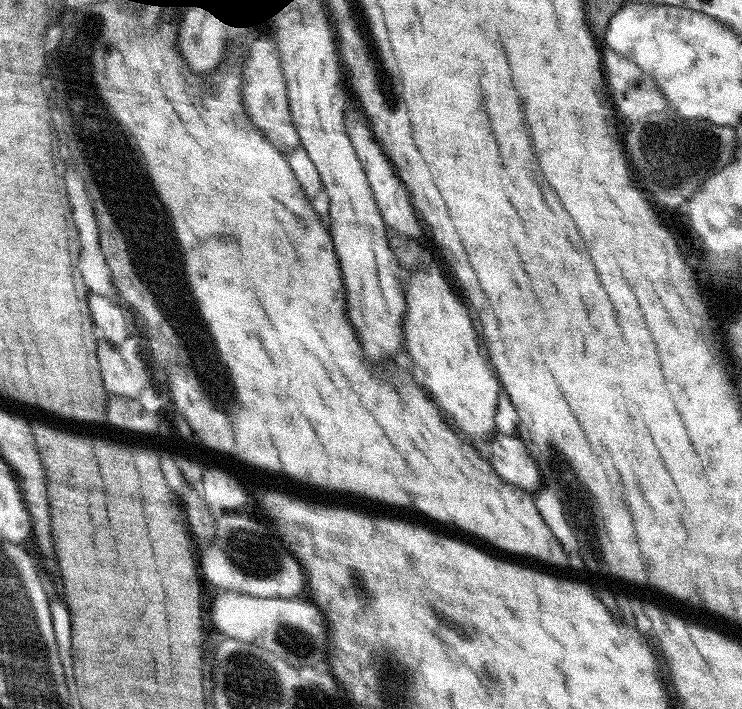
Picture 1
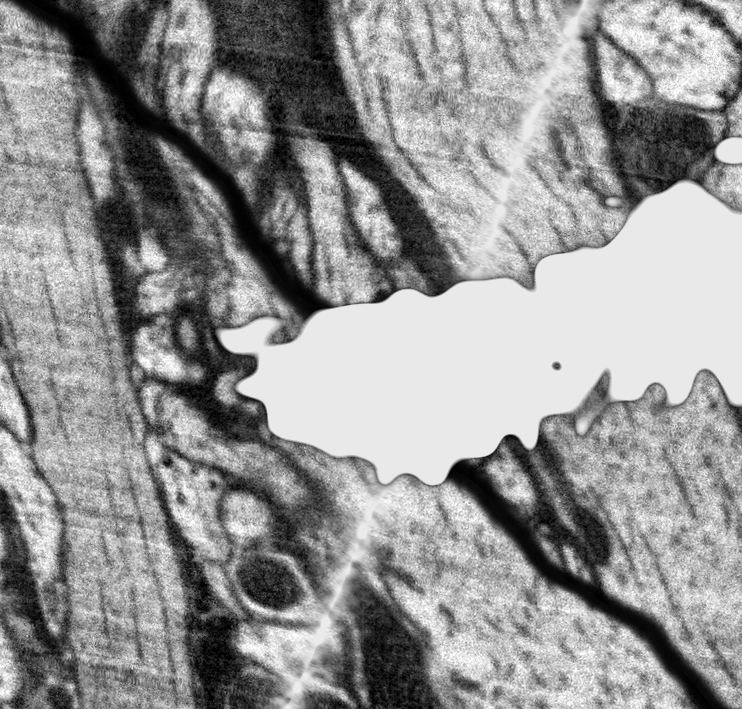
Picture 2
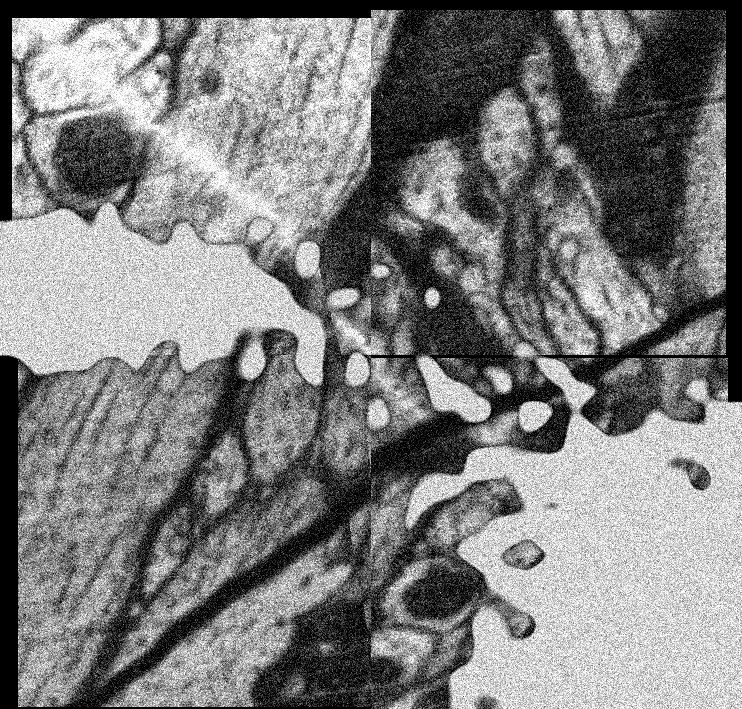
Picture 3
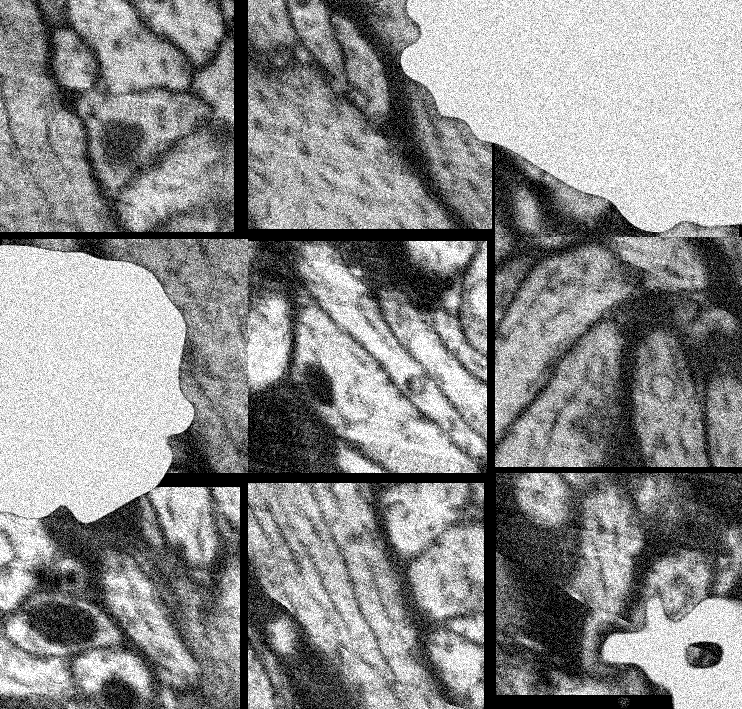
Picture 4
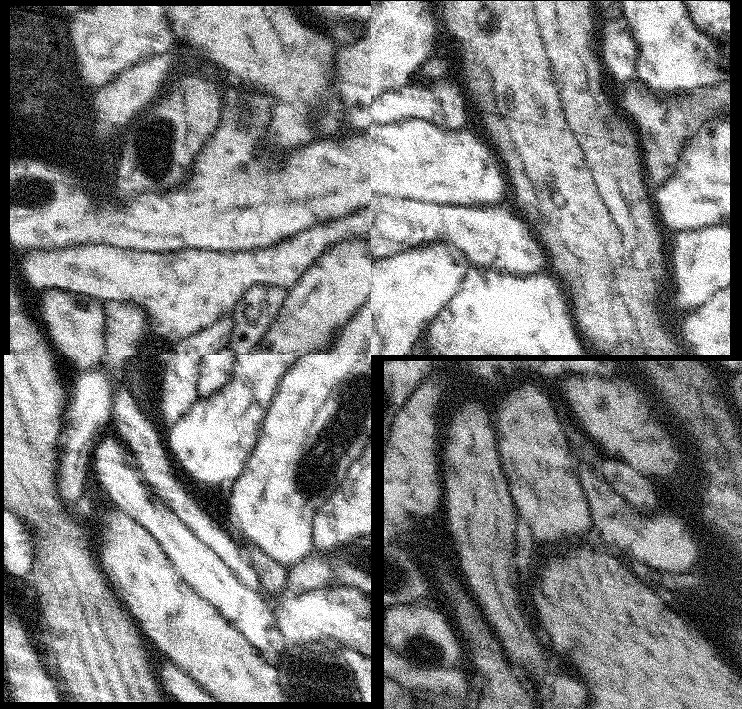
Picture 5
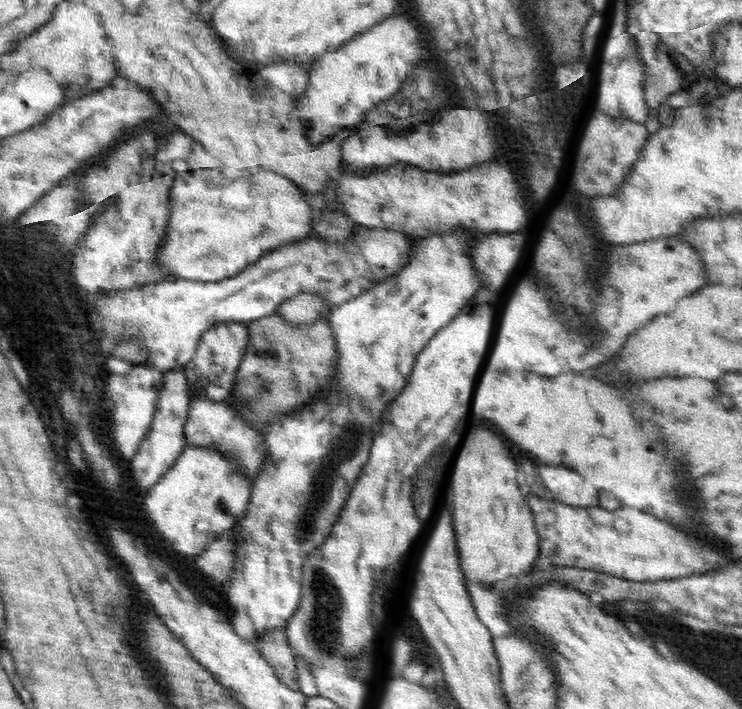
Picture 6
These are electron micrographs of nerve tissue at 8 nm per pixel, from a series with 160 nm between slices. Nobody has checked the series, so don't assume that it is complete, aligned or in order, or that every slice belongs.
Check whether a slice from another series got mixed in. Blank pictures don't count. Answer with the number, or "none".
none

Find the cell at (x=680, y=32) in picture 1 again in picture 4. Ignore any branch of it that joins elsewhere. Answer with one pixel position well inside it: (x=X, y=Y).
(x=130, y=59)

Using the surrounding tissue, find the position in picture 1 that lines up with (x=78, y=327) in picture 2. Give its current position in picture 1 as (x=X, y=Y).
(x=62, y=352)

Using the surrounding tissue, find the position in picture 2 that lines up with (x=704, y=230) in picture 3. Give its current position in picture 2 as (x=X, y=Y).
(x=50, y=179)

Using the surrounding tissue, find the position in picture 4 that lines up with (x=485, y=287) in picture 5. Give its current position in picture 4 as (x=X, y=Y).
(x=716, y=315)

